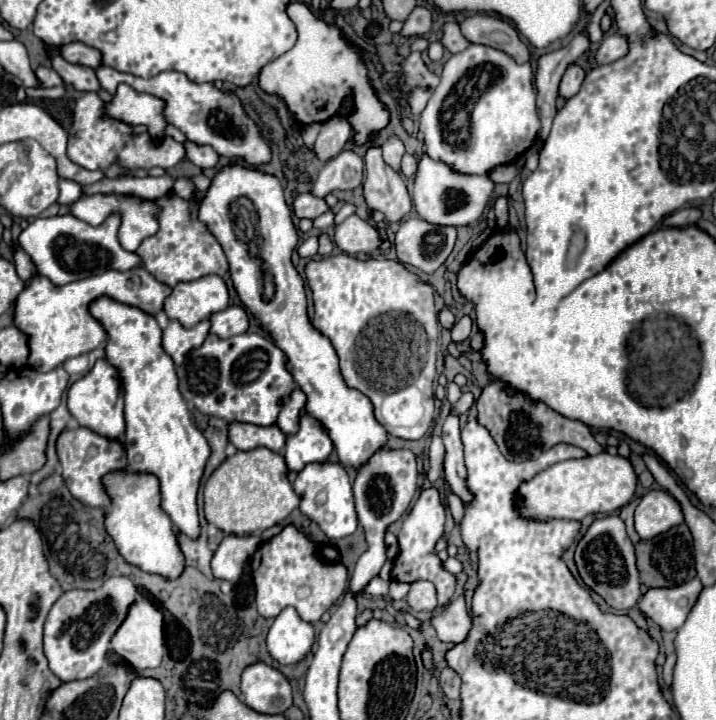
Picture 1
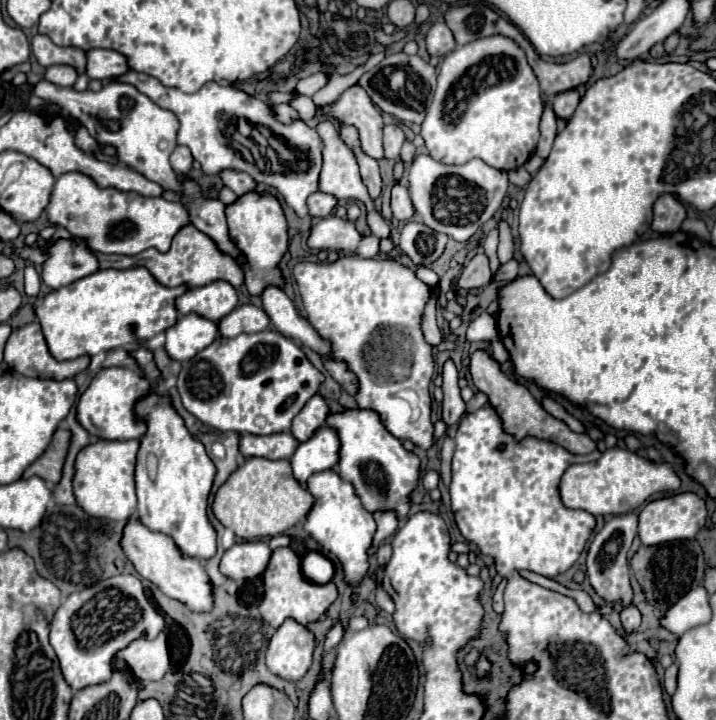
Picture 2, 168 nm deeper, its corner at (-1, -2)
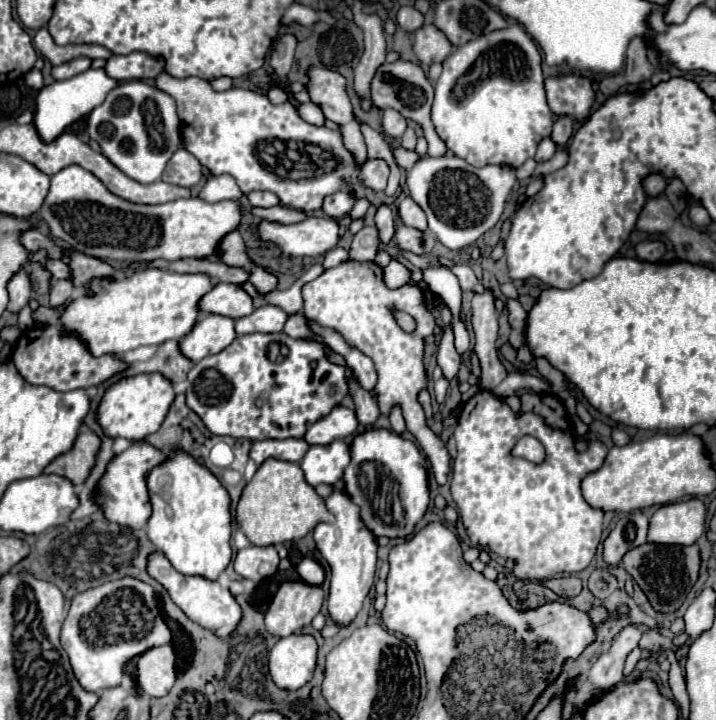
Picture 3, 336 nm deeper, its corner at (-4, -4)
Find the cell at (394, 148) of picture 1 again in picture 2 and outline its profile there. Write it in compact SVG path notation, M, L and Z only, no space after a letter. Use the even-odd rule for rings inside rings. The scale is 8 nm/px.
M396 124L384 126L384 154L386 154L386 158L398 160L402 144L404 144L404 132L402 132L402 128L396 126Z

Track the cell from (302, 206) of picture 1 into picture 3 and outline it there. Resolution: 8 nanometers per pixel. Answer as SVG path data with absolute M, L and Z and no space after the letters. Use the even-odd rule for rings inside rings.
M343 188L343 190L335 192L333 196L327 196L327 198L325 198L323 212L325 212L327 216L331 216L331 218L341 220L343 216L347 216L347 214L351 212L355 200L357 200L355 194L353 194L351 190L345 190L345 188Z

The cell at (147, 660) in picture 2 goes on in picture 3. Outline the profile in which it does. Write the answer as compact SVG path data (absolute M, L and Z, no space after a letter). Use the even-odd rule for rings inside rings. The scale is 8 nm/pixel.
M167 646L151 648L137 658L137 682L151 698L165 696L175 684L175 652Z

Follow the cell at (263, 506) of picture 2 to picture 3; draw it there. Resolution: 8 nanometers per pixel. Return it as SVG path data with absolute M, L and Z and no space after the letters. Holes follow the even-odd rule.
M269 458L259 466L253 480L247 482L237 504L237 520L251 544L275 546L279 542L291 542L307 536L317 524L329 522L331 516L325 508L323 498L315 492L313 486L305 482L299 464Z

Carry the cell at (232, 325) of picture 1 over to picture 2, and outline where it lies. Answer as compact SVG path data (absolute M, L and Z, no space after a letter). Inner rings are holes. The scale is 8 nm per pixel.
M244 304L244 306L234 308L228 316L224 316L218 322L218 330L220 330L222 336L234 338L234 336L238 336L242 332L252 334L252 332L266 330L268 324L270 324L270 318L268 318L268 314L264 310L260 310L254 304Z

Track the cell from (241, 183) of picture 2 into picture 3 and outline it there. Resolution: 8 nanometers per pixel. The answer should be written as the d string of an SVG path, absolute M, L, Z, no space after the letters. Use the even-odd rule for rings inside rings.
M251 192L247 198L251 206L261 206L261 208L271 208L281 204L281 200L273 192Z

